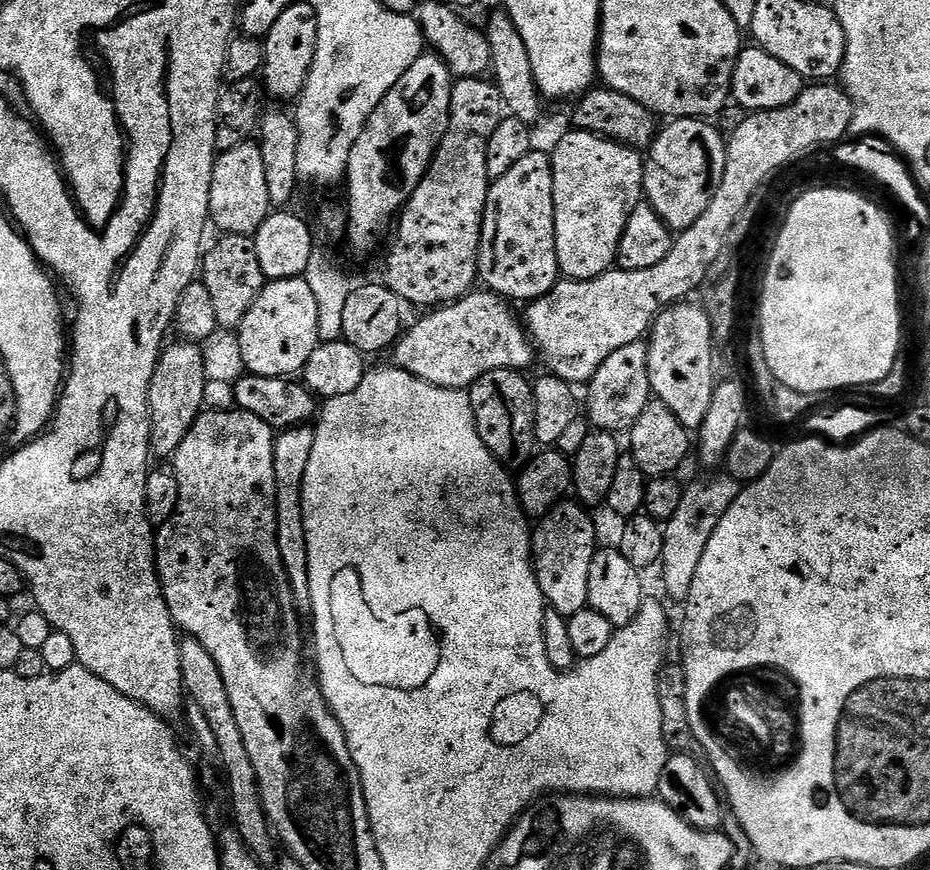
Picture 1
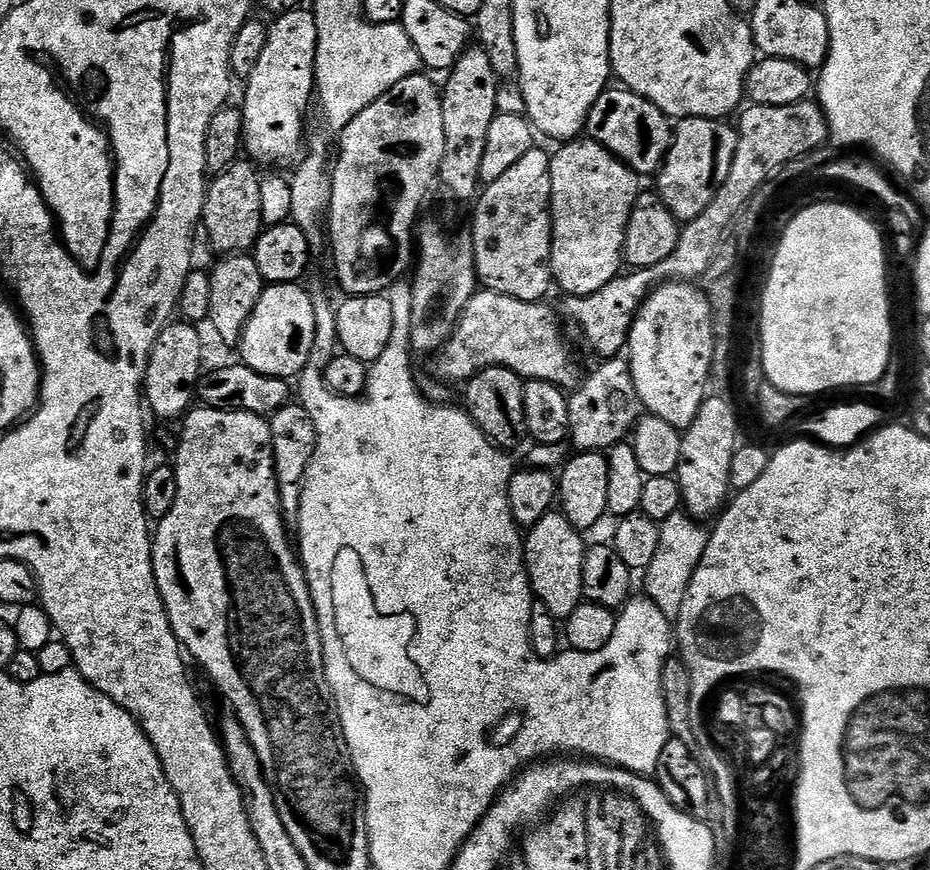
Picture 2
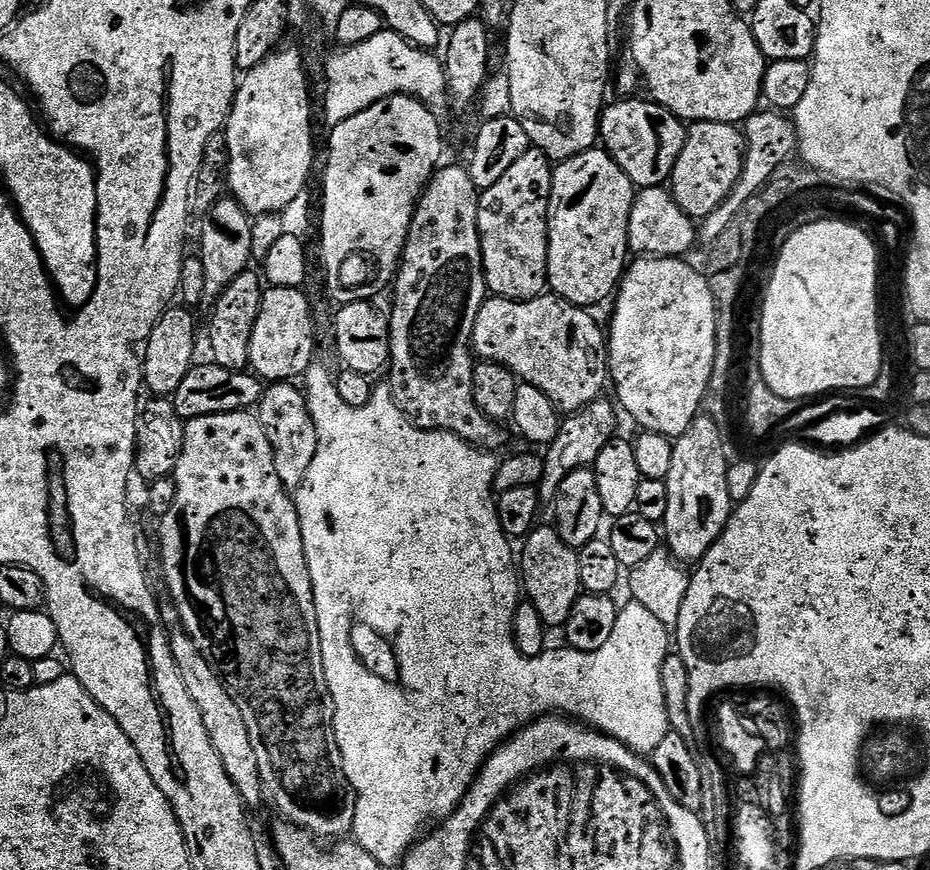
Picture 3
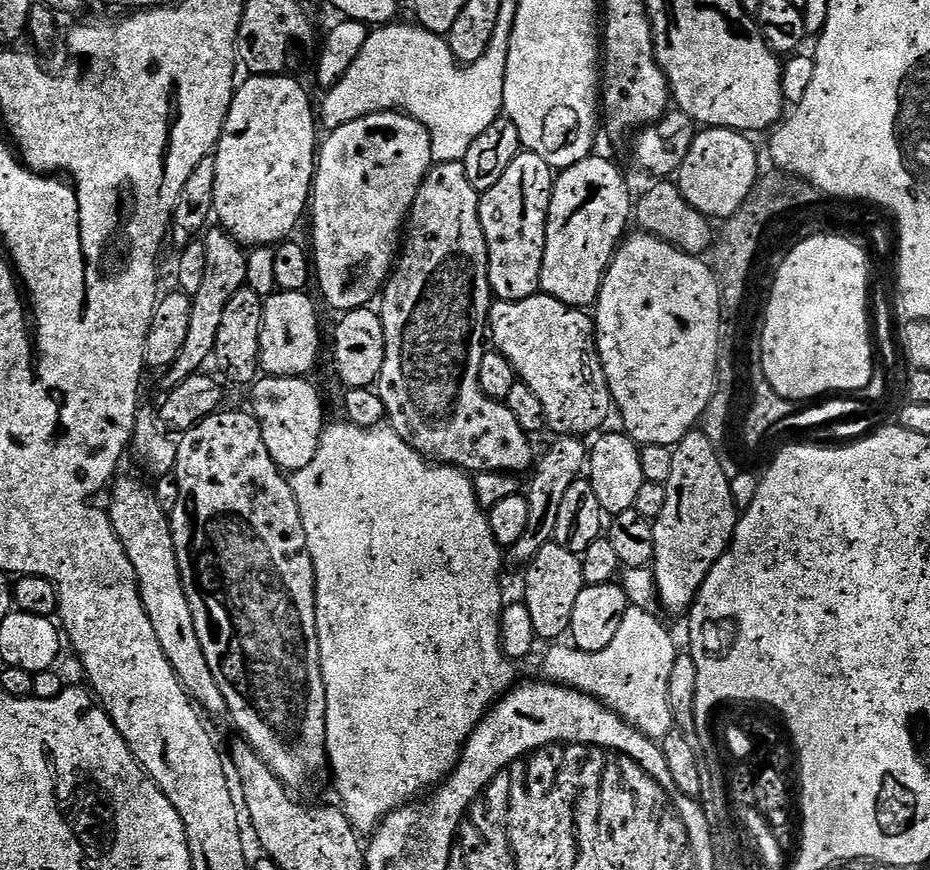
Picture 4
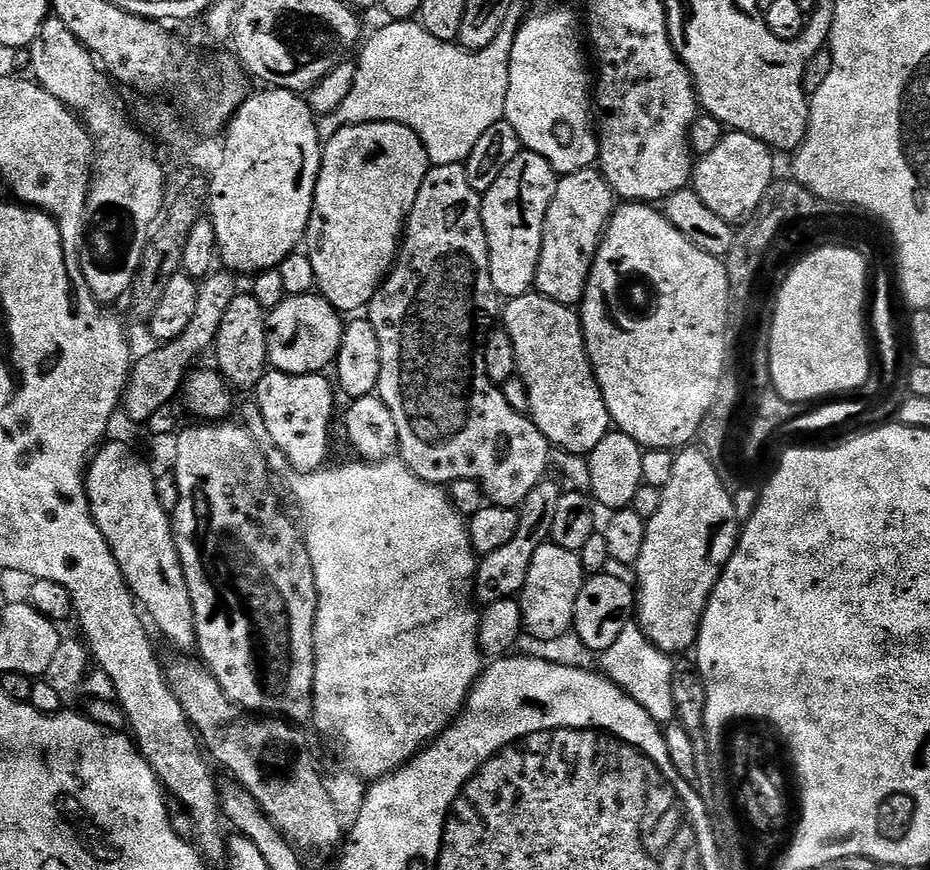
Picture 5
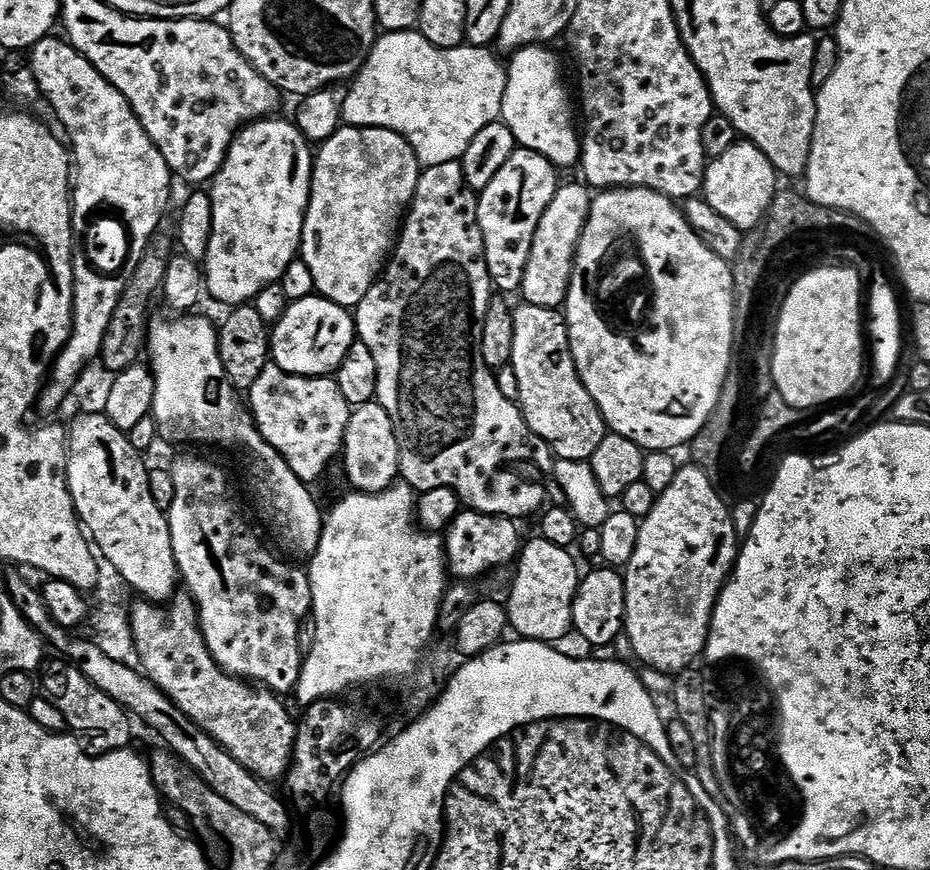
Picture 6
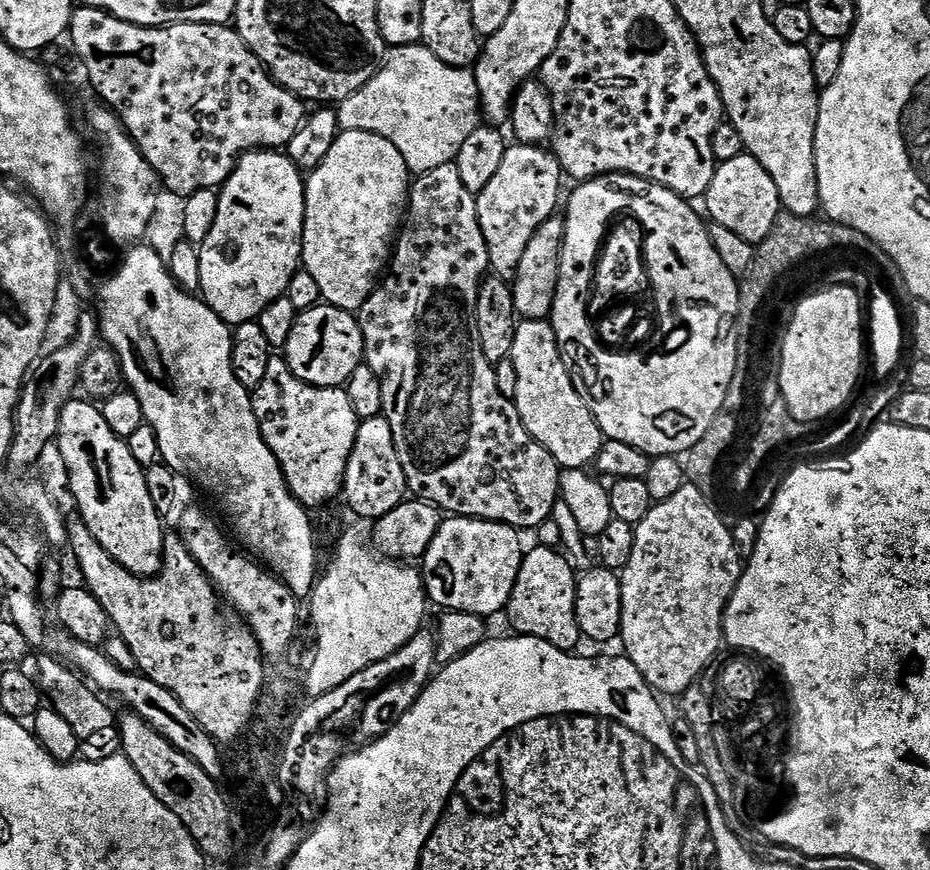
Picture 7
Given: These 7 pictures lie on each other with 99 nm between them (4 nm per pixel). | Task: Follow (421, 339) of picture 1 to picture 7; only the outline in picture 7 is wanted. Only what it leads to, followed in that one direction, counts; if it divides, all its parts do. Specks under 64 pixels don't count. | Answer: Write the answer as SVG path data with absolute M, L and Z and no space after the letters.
M521 319L510 358L518 374L514 403L526 430L556 459L561 469L587 469L602 450L606 437L578 390L574 390L549 321Z

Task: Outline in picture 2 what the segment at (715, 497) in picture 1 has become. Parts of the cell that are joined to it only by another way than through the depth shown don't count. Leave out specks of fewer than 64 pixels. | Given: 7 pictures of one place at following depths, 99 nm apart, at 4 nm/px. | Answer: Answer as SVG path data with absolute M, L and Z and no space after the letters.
M682 510L661 521L657 551L650 566L644 570L643 591L669 620L680 615L690 578L705 553L709 535L709 529L705 525L699 524Z

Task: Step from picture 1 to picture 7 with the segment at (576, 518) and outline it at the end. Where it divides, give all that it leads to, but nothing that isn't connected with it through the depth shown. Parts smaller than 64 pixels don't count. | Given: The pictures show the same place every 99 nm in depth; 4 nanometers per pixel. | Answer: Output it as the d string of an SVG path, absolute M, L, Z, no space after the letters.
M529 547L518 570L518 582L510 594L506 617L512 623L511 631L521 636L533 636L542 642L550 642L563 652L575 653L582 644L578 618L576 617L577 573L572 573L568 560L554 548Z

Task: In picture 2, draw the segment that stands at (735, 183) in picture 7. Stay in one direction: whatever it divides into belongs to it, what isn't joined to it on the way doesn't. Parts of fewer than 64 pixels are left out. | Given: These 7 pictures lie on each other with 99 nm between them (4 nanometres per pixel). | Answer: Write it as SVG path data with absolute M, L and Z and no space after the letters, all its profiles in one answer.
M689 116L675 125L672 145L664 158L664 164L654 177L655 191L660 200L674 214L674 218L687 222L698 218L714 198L714 194L726 182L730 166L734 162L734 150L738 146L737 129L728 122L694 118Z

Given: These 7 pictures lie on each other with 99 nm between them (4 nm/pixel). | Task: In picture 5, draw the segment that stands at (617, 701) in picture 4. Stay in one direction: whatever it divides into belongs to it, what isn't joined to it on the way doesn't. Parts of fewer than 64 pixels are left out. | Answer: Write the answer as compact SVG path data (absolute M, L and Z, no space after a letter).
M639 623L628 624L626 630L618 634L618 642L614 642L614 646L610 646L610 650L606 650L599 660L603 675L613 680L630 698L634 698L634 702L647 710L650 718L654 718L657 724L667 726L676 720L672 689L673 657L658 650L658 646L654 646L650 638L646 638Z

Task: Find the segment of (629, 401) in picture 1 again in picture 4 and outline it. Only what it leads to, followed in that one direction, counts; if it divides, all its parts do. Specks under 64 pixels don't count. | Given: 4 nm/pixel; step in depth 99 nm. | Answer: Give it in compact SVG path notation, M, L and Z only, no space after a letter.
M557 437L556 442L547 450L546 454L537 461L530 486L526 488L527 506L530 509L529 521L525 534L518 542L512 544L508 550L509 559L521 560L527 564L537 556L542 546L554 538L554 526L557 525L559 507L562 506L563 495L570 490L573 482L578 480L587 465L587 443L579 437Z

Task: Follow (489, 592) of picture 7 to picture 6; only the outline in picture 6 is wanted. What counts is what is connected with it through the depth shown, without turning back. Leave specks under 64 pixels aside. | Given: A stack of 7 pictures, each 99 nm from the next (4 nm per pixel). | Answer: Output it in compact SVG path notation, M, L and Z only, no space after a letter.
M461 511L446 532L446 555L450 561L451 575L460 582L476 582L479 576L484 576L503 564L511 565L522 548L520 532L516 528L519 528L517 521L510 520L507 516Z

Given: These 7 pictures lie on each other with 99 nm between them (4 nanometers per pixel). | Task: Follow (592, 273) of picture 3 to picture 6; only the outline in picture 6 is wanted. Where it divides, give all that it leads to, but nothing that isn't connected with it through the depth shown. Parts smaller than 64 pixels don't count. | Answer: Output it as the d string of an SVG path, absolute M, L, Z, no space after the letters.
M561 183L550 206L546 206L546 214L542 214L542 222L538 222L530 250L530 262L526 262L526 274L524 281L520 283L519 295L525 304L563 309L568 287L571 285L576 247L582 238L594 199L593 193L583 183L580 184Z

